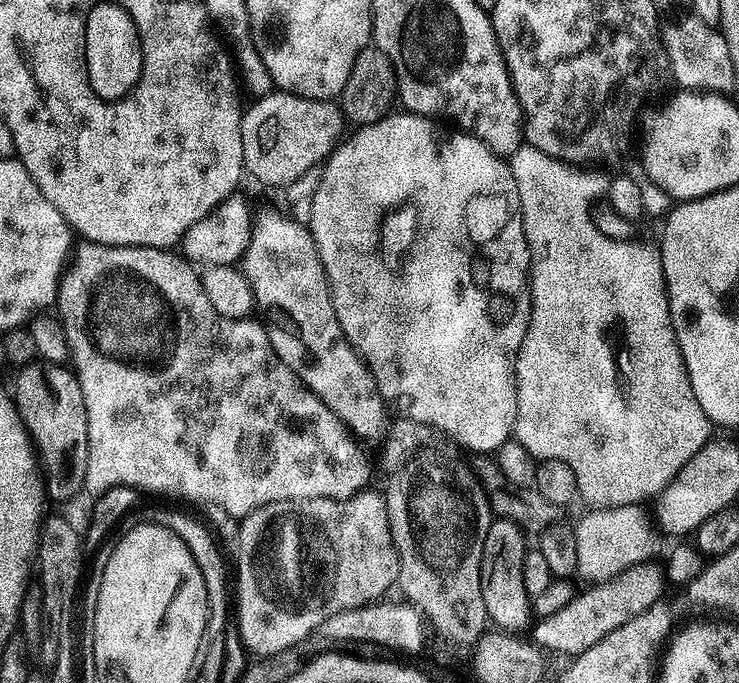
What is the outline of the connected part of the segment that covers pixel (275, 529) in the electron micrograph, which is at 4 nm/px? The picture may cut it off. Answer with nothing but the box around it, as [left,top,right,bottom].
[239,490,398,657]

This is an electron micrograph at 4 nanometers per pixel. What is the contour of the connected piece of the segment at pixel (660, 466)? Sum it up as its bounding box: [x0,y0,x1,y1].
[510,142,714,509]

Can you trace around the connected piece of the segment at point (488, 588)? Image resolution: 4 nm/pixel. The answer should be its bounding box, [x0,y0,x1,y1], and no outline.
[480,519,530,630]

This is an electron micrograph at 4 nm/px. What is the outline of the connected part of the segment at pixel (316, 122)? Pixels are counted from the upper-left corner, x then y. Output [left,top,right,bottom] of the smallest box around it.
[242,90,346,189]

